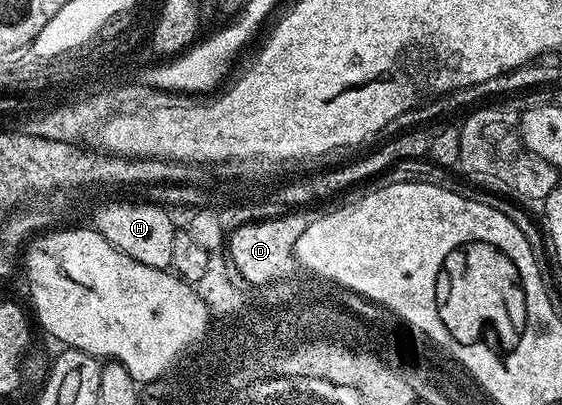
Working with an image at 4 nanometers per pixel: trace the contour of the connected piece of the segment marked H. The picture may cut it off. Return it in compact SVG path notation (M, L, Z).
M142 200L142 202L107 202L99 210L97 229L113 248L128 254L133 260L149 268L167 270L173 260L173 242L177 227L168 211L162 205Z

